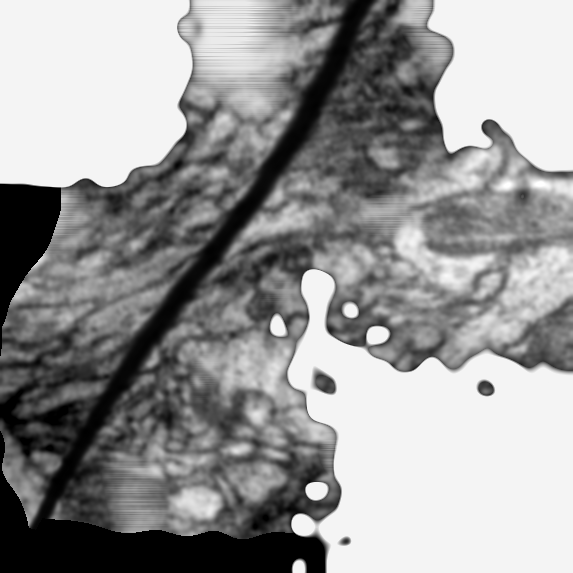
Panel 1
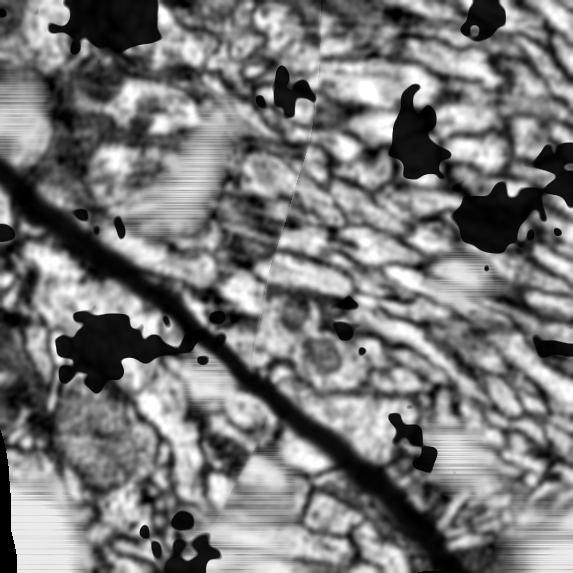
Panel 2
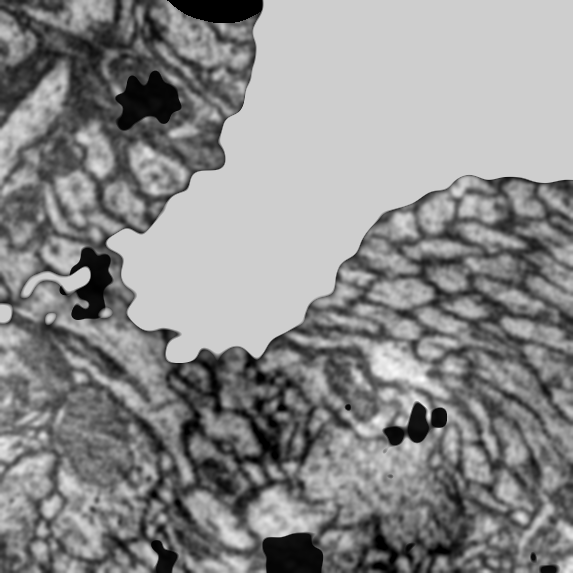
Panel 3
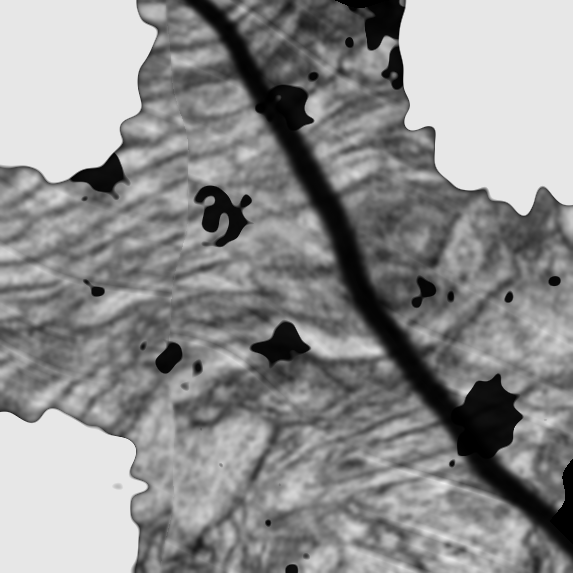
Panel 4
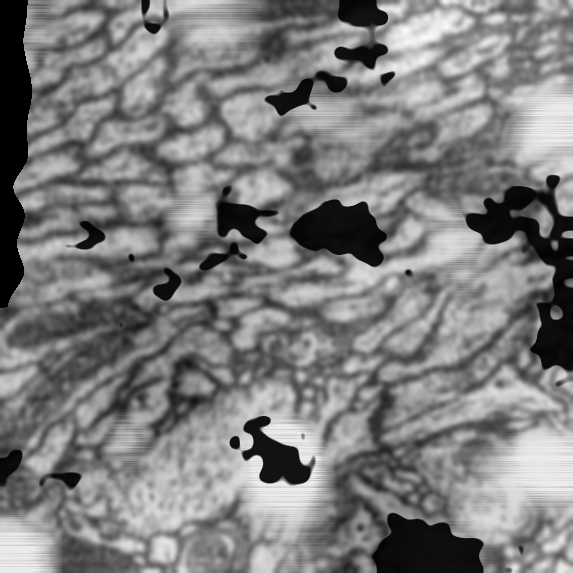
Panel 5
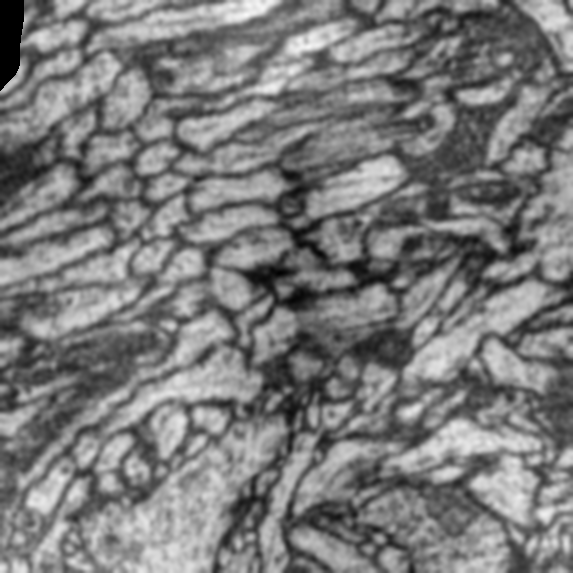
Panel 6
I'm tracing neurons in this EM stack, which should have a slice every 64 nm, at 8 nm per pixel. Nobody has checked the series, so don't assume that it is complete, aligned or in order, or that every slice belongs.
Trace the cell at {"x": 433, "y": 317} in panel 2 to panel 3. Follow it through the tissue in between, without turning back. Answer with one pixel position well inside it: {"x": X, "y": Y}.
{"x": 433, "y": 346}

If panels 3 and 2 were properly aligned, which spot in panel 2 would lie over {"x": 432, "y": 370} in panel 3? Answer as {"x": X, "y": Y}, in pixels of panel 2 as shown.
{"x": 402, "y": 327}

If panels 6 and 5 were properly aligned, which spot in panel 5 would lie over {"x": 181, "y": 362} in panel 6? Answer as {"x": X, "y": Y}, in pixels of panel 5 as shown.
{"x": 169, "y": 338}

